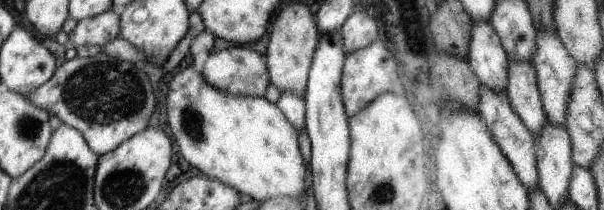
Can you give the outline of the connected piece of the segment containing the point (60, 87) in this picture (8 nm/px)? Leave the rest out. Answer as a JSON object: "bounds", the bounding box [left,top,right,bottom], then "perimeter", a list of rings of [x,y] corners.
{"bounds":[23,53,155,155],"perimeter":[[[97,53],[88,57],[74,57],[65,60],[59,67],[54,69],[53,75],[39,85],[39,87],[29,95],[23,95],[27,101],[33,105],[45,109],[49,115],[54,115],[60,122],[69,125],[72,129],[77,129],[85,143],[93,153],[97,155],[108,153],[117,148],[125,139],[131,135],[145,129],[155,109],[155,97],[153,95],[149,78],[145,81],[145,87],[149,87],[149,95],[143,91],[143,73],[129,61],[117,59],[115,55],[107,53]]]}

